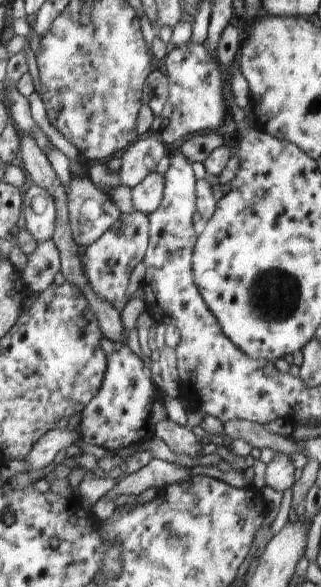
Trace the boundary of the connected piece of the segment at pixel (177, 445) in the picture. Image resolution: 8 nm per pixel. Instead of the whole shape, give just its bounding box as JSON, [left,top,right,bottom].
[154,417,200,457]

